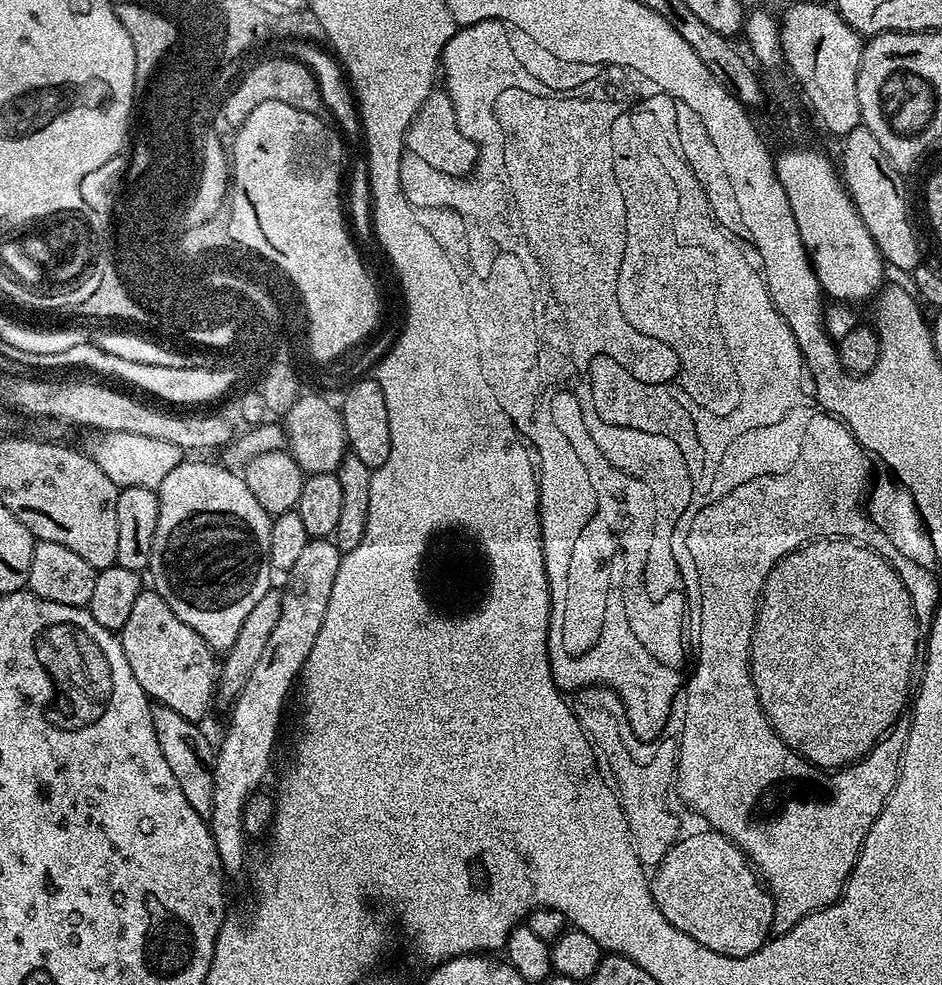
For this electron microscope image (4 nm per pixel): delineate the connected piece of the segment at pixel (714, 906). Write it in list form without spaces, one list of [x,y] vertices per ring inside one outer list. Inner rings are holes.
[[[720,832],[696,834],[678,848],[668,850],[662,862],[655,865],[649,884],[655,904],[672,926],[724,957],[748,957],[767,943],[771,935],[774,910],[772,896],[744,852]]]

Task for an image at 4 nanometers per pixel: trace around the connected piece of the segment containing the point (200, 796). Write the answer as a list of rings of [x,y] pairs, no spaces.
[[[156,704],[152,710],[154,734],[158,734],[158,747],[170,765],[170,771],[182,789],[186,802],[194,806],[199,816],[207,818],[214,806],[214,762],[216,761],[216,748],[208,741],[206,733],[200,729],[201,725],[195,720],[182,718],[182,714],[174,714],[166,706]]]

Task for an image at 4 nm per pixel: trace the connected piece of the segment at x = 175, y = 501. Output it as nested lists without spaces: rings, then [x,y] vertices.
[[[185,458],[162,480],[158,495],[158,530],[154,530],[154,550],[146,569],[147,575],[152,575],[151,587],[186,626],[202,634],[213,653],[227,653],[236,644],[246,614],[273,587],[274,569],[270,562],[273,517],[250,494],[250,486],[246,486],[239,471],[208,460]]]

